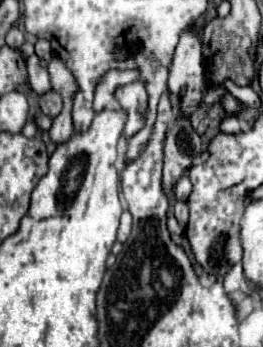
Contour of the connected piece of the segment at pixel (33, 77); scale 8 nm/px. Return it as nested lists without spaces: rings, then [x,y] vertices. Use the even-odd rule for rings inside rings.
[[[33,54],[27,58],[27,68],[29,68],[29,84],[33,88],[33,92],[37,92],[39,96],[45,94],[47,90],[51,90],[51,82],[49,82],[49,74],[47,70],[39,64],[39,58]]]

